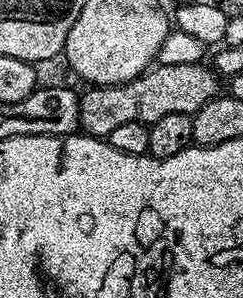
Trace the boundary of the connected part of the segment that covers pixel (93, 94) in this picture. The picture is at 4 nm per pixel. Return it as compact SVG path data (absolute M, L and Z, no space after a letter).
M205 63L188 66L164 66L158 64L123 84L87 87L78 97L80 114L78 127L85 135L109 138L112 130L125 126L127 122L151 124L167 114L188 114L193 116L213 96L219 95L220 77L213 67Z

